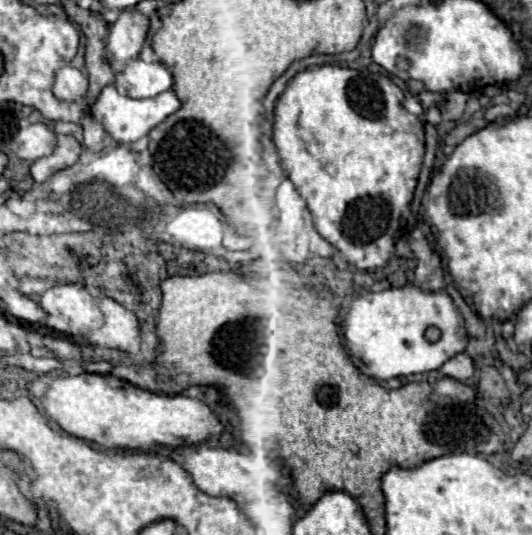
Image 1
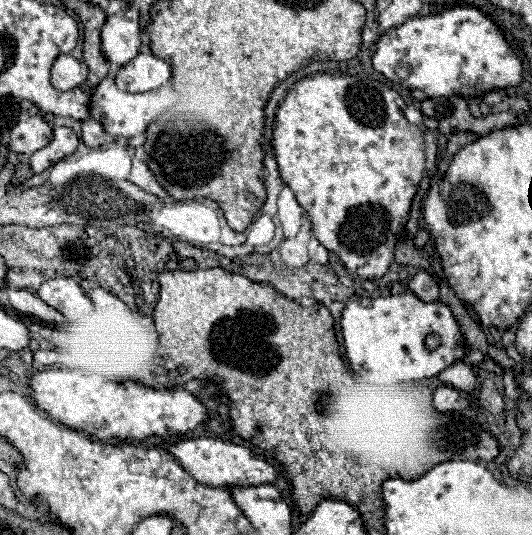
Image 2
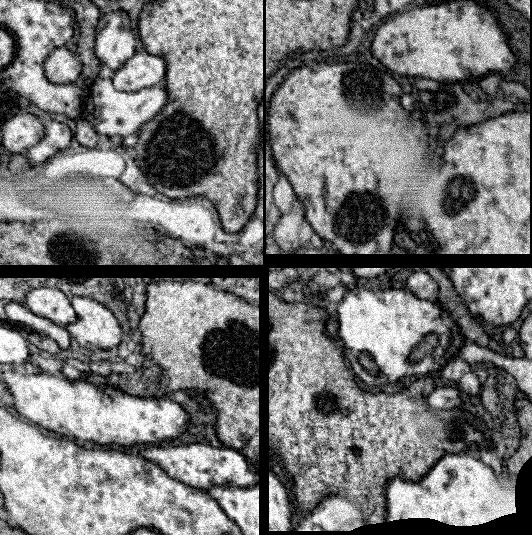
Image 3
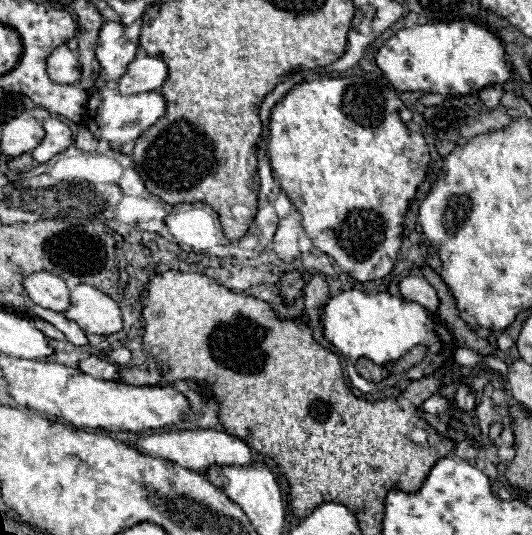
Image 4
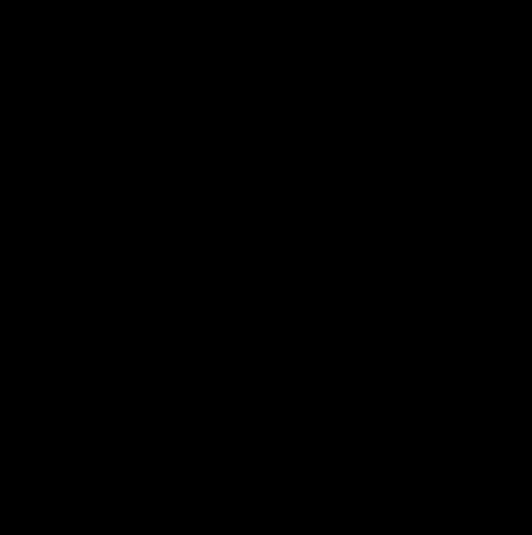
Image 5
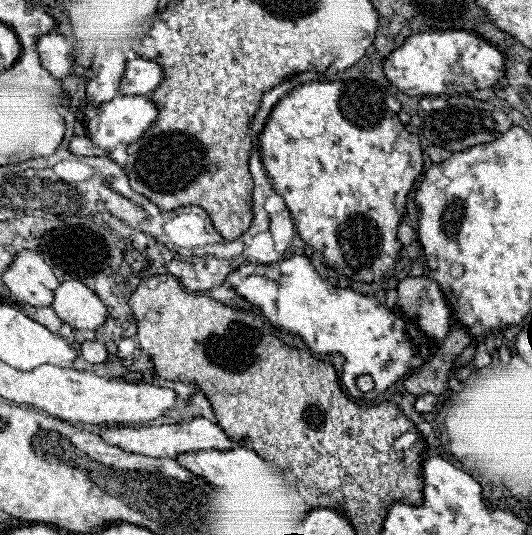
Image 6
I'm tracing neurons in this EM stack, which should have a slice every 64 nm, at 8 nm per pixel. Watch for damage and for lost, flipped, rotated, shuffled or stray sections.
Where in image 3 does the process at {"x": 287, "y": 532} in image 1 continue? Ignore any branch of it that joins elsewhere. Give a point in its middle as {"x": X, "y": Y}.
{"x": 254, "y": 511}

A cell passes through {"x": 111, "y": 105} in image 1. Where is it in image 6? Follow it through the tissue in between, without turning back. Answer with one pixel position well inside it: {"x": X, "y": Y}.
{"x": 120, "y": 122}

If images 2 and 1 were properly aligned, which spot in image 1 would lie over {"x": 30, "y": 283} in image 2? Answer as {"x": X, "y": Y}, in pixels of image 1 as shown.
{"x": 31, "y": 290}

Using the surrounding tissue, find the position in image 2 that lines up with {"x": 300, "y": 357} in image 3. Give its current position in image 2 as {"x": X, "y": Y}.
{"x": 297, "y": 361}

